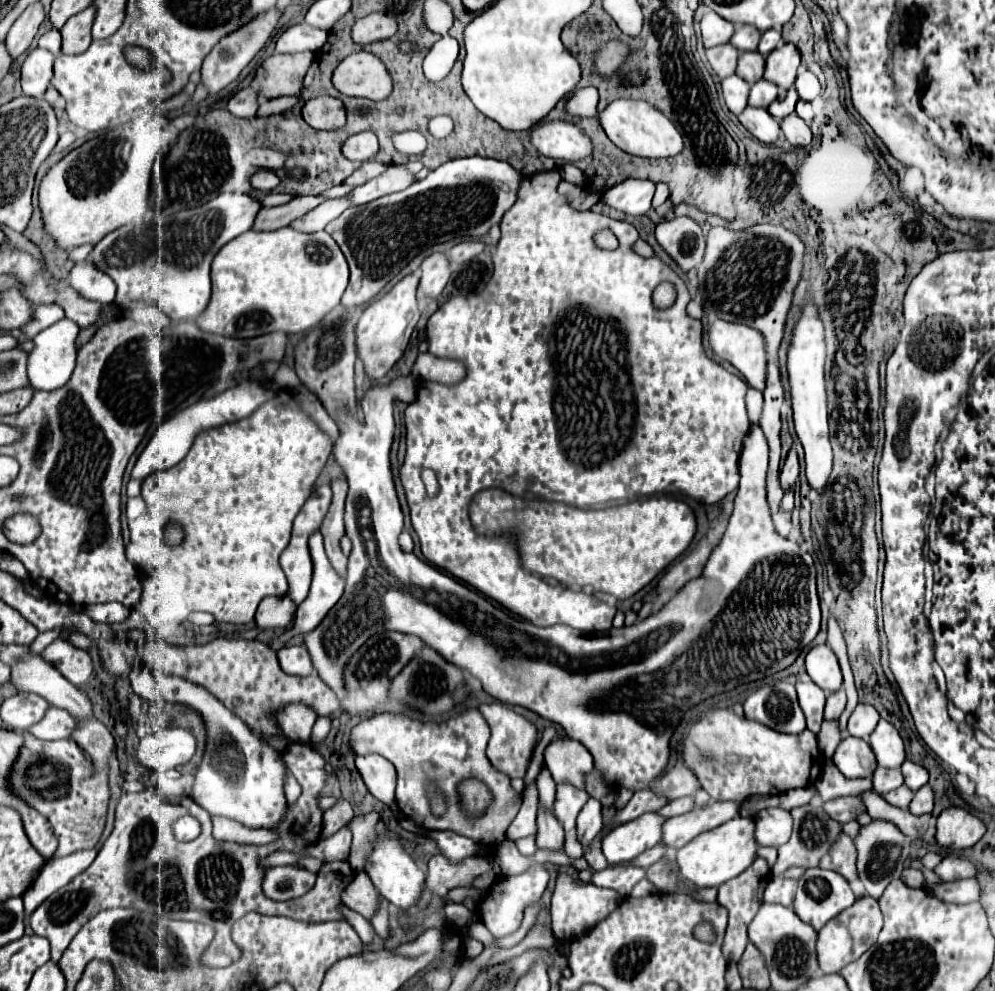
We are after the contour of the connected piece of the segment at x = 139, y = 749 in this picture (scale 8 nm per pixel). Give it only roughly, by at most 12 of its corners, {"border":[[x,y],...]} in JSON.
{"border":[[168,728],[140,740],[136,760],[150,770],[186,764],[196,740]]}

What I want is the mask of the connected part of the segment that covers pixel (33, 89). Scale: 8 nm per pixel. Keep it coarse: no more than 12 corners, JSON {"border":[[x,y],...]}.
{"border":[[40,46],[20,66],[22,92],[44,96],[54,54]]}

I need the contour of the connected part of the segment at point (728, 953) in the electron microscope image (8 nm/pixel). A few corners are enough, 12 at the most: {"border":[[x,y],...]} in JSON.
{"border":[[756,858],[748,872],[718,888],[730,914],[724,956],[738,962],[746,928],[762,904],[770,868]]}

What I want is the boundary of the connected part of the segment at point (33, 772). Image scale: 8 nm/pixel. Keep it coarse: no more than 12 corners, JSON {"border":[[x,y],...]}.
{"border":[[24,732],[10,782],[54,858],[96,846],[110,800],[74,740]]}

